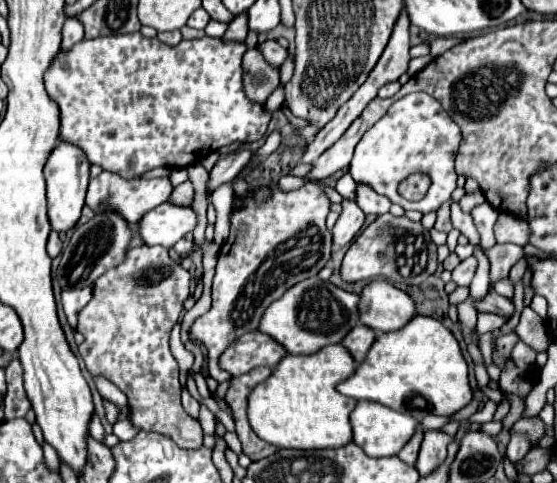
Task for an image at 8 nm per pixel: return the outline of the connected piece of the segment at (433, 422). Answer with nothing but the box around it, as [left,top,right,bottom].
[421,415,449,432]

